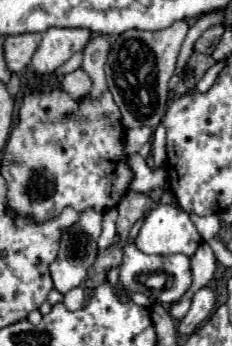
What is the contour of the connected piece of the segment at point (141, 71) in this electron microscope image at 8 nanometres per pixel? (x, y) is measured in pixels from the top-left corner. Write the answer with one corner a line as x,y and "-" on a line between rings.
176,21
160,31
138,31
130,29
112,39
112,49
106,61
106,81
114,95
116,105
122,111
122,121
126,129
134,127
156,127
164,113
168,101
168,81
176,69
176,59
182,41
188,33
186,21

